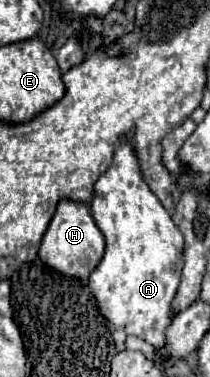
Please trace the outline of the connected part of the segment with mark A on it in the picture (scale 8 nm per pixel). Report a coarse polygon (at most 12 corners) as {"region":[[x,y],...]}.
{"region":[[130,143],[94,183],[100,313],[156,349],[184,237]]}

